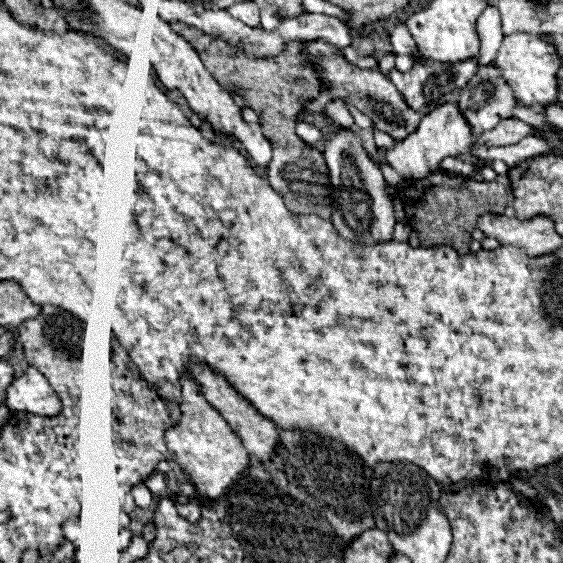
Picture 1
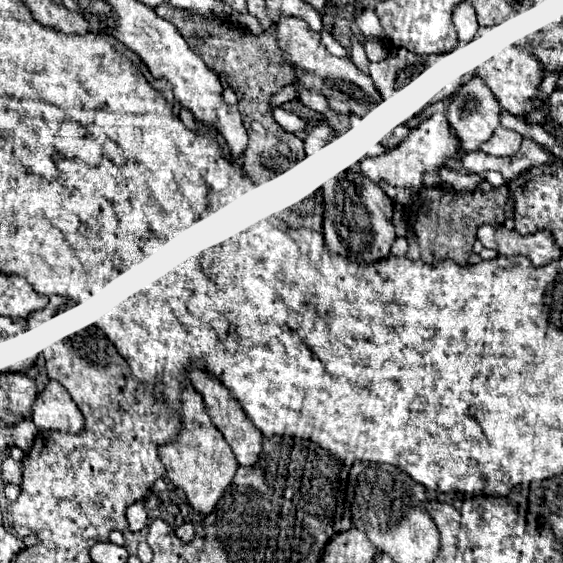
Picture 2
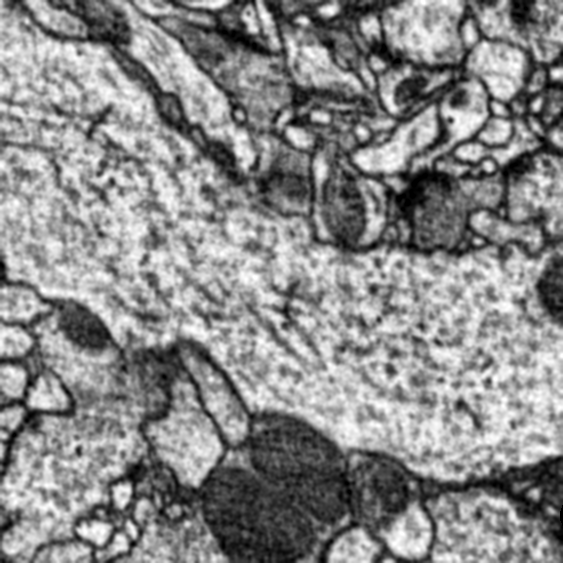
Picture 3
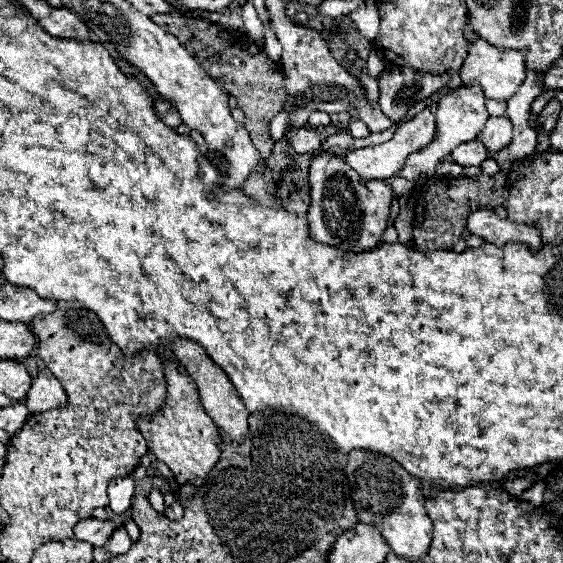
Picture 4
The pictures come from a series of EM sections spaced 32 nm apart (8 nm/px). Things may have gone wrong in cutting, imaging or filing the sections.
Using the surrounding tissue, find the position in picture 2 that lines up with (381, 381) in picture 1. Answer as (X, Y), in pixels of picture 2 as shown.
(366, 394)

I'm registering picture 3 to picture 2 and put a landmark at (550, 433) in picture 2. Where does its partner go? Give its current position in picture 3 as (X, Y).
(543, 422)

